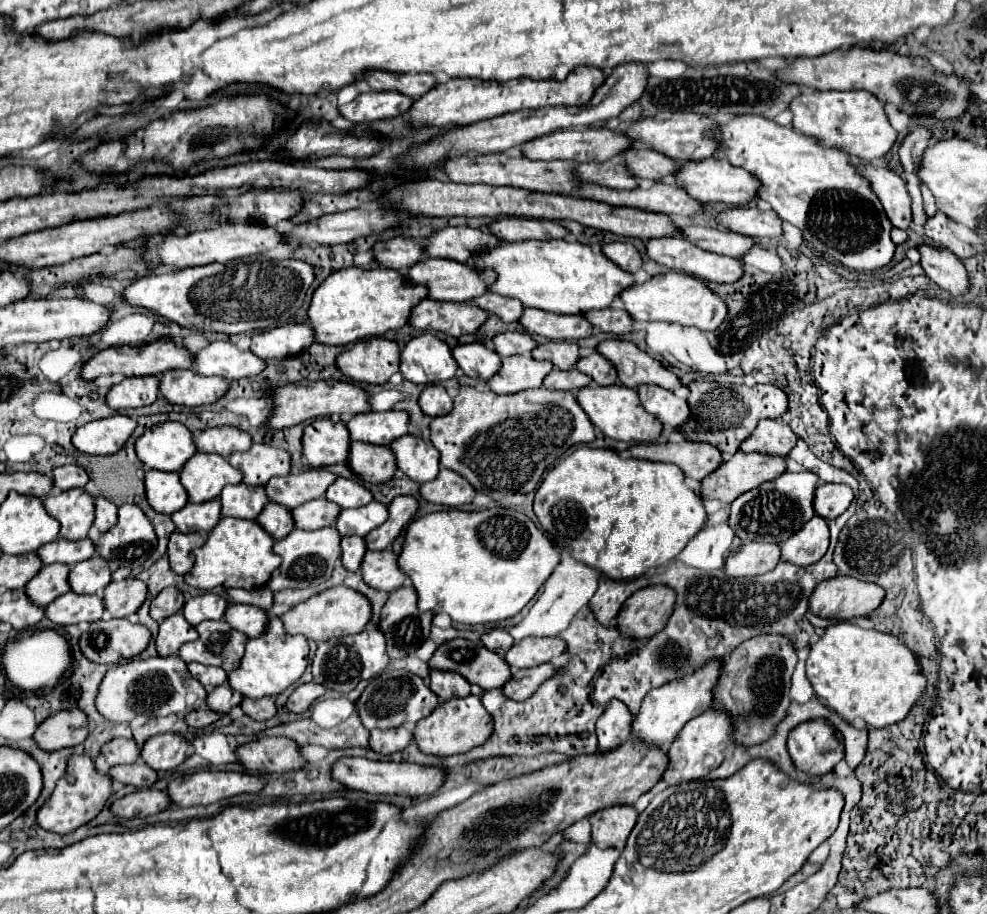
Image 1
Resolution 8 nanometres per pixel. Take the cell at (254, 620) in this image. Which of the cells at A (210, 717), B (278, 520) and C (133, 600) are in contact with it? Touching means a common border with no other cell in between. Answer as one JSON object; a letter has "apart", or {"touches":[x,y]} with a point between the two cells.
{"A":"apart","B":"apart","C":"apart"}

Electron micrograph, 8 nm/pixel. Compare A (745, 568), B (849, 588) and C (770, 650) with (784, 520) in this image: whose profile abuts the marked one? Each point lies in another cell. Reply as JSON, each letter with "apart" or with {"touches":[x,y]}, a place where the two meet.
{"A":{"touches":[761,541]},"B":"apart","C":"apart"}

